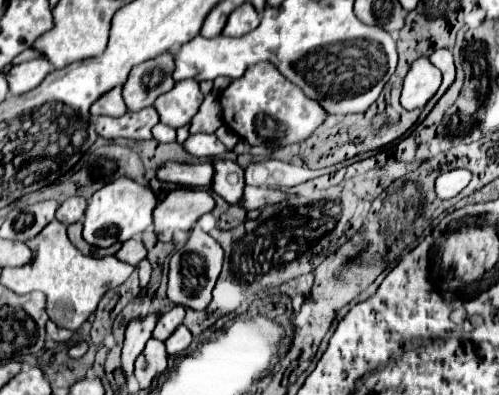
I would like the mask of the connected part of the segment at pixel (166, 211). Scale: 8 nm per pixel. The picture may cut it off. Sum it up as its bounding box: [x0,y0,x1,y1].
[155,188,215,242]

